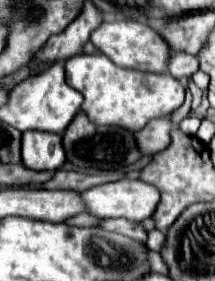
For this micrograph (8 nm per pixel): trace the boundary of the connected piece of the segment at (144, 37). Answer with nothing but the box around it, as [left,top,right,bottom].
[90,19,168,73]

